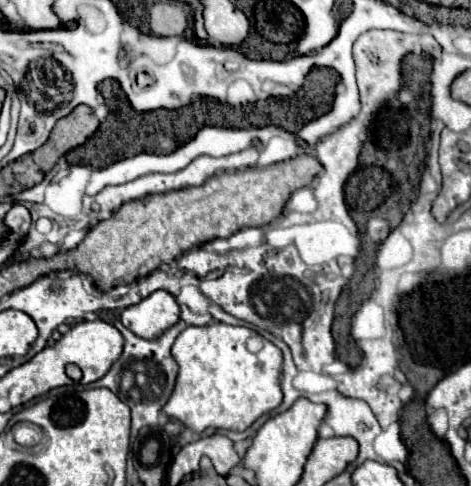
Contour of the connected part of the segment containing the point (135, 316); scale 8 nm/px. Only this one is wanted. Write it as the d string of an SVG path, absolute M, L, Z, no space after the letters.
M157 290L139 304L125 308L121 312L121 322L133 334L151 340L161 336L171 324L179 322L179 304L173 294Z

